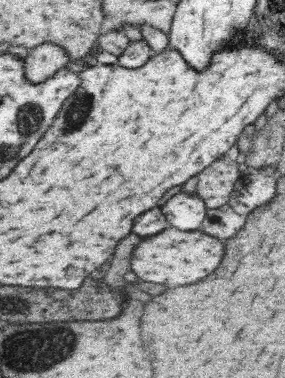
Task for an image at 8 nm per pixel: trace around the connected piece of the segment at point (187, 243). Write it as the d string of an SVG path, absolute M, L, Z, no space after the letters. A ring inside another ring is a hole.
M168 228L162 234L144 240L132 258L132 271L142 280L168 284L168 286L188 286L196 284L208 274L212 274L224 260L226 242L204 234L204 232L180 232L176 228Z

